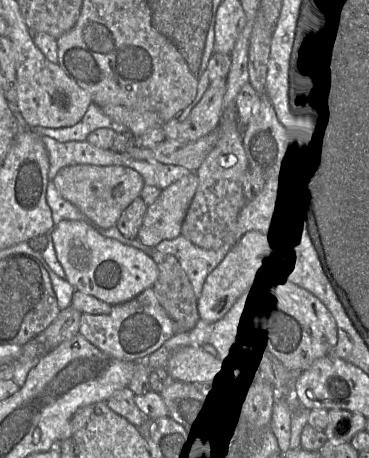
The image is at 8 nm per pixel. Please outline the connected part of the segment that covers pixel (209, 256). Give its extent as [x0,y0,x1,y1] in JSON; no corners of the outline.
[155,234,234,299]

